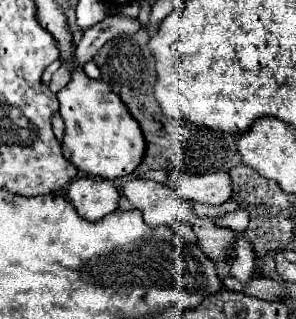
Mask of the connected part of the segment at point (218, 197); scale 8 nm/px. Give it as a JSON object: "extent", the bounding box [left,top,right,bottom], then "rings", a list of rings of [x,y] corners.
{"extent":[168,171,232,205],"rings":[[[172,171],[168,185],[186,201],[222,205],[232,197],[232,179],[226,171],[216,171],[208,175],[186,175],[182,171]]]}

